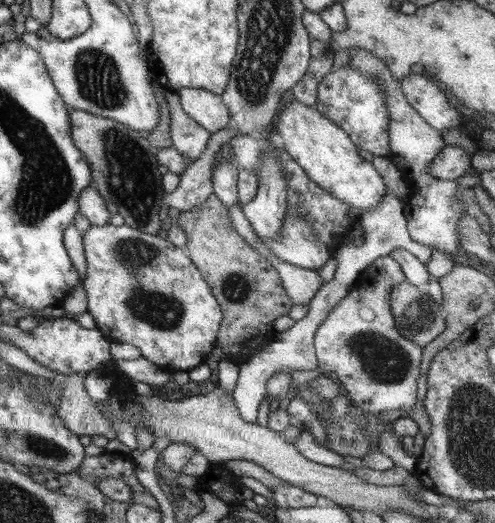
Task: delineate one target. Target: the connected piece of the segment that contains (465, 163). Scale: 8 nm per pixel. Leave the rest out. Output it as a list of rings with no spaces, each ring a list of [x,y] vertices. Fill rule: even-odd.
[[[446,145],[431,160],[428,173],[437,179],[459,179],[471,167],[471,155],[458,145]]]

